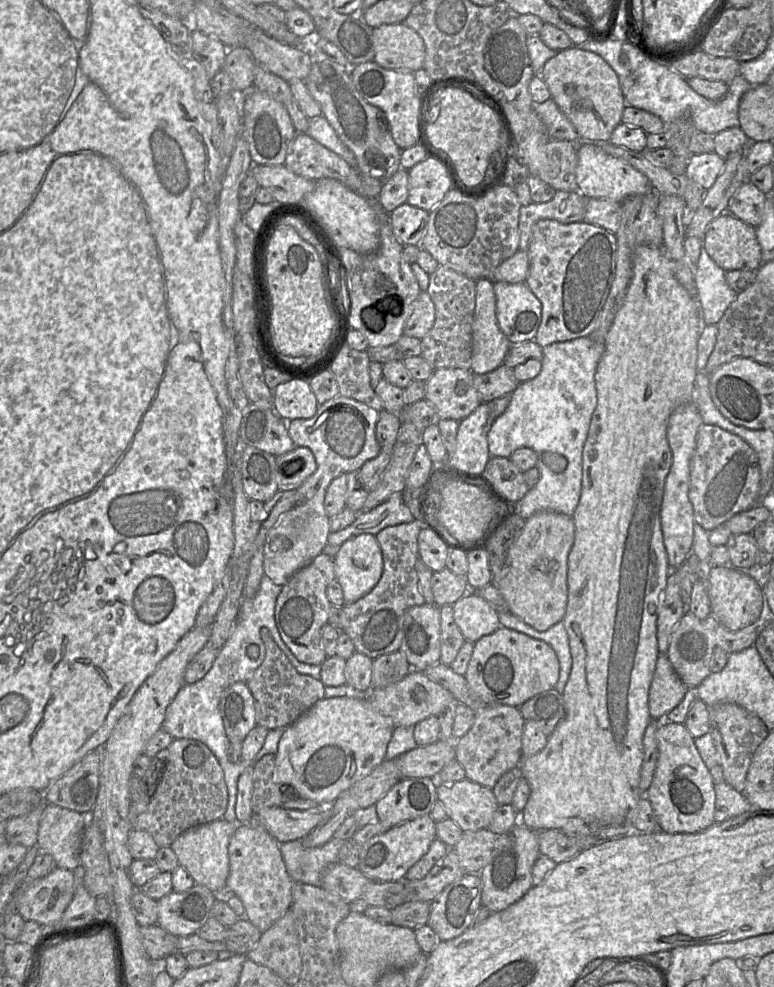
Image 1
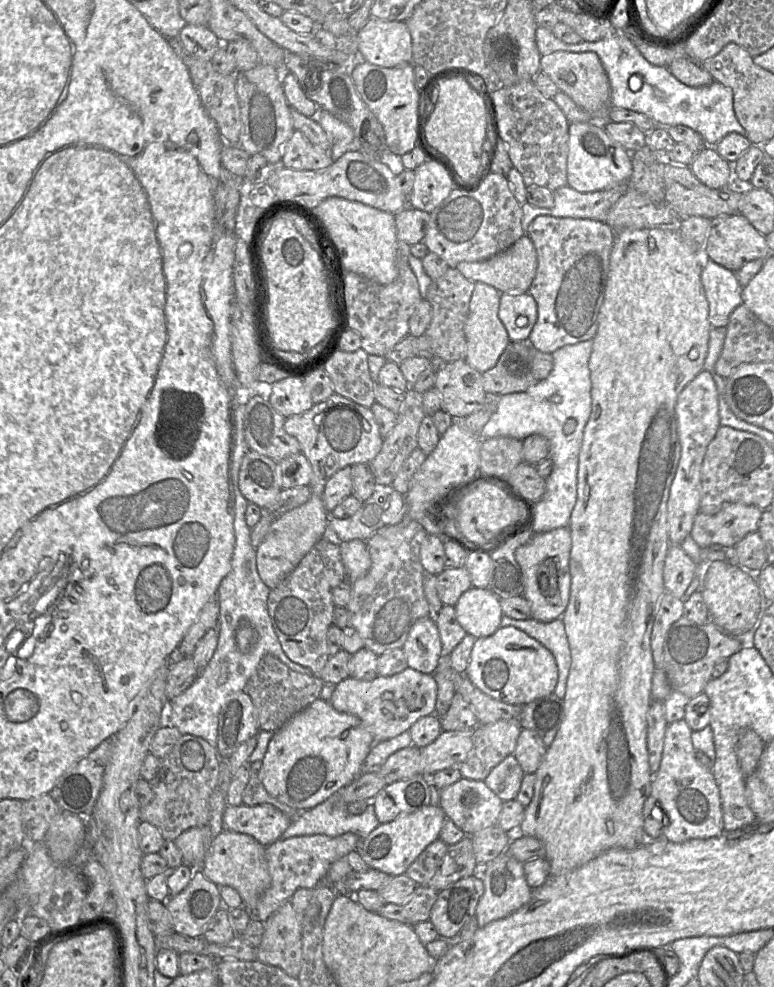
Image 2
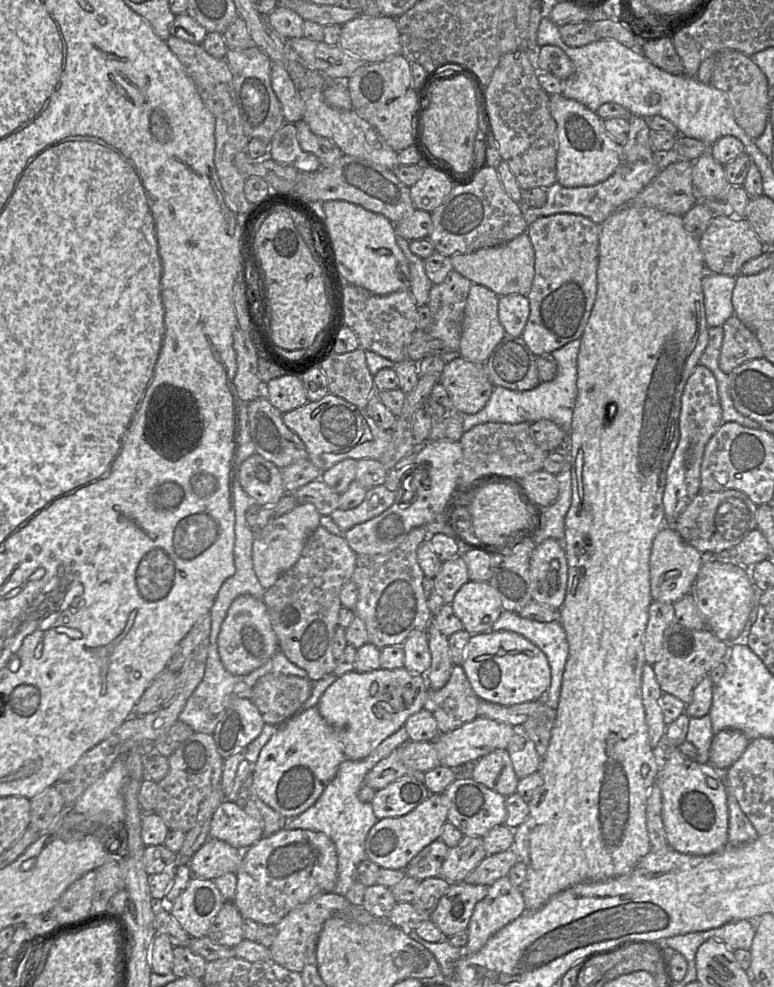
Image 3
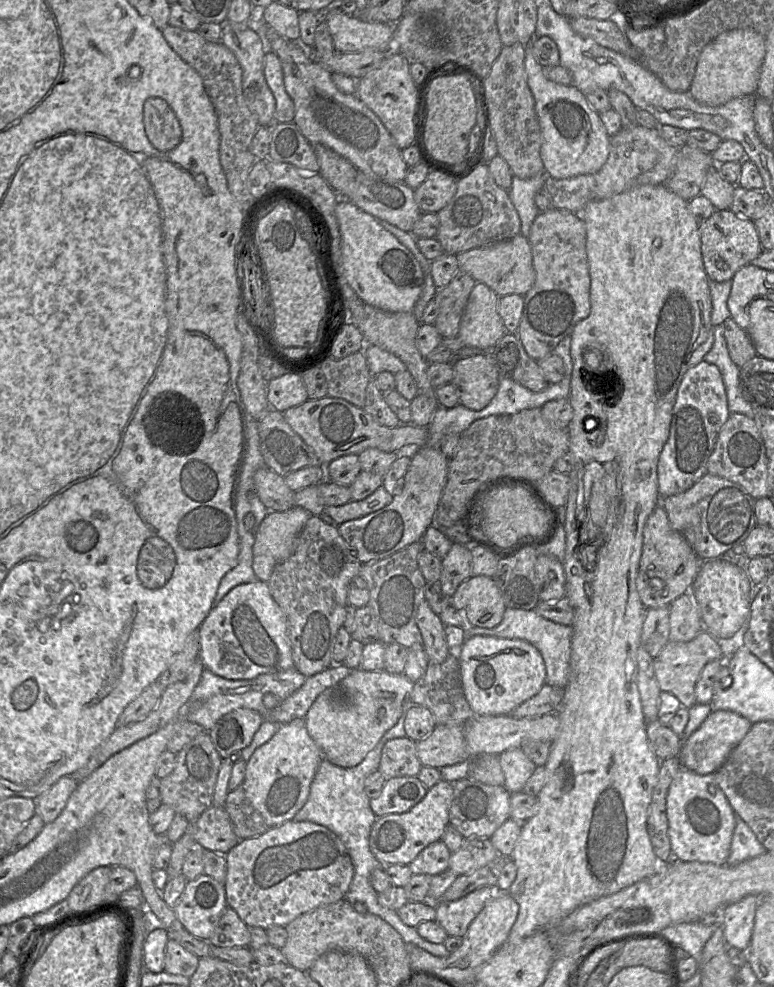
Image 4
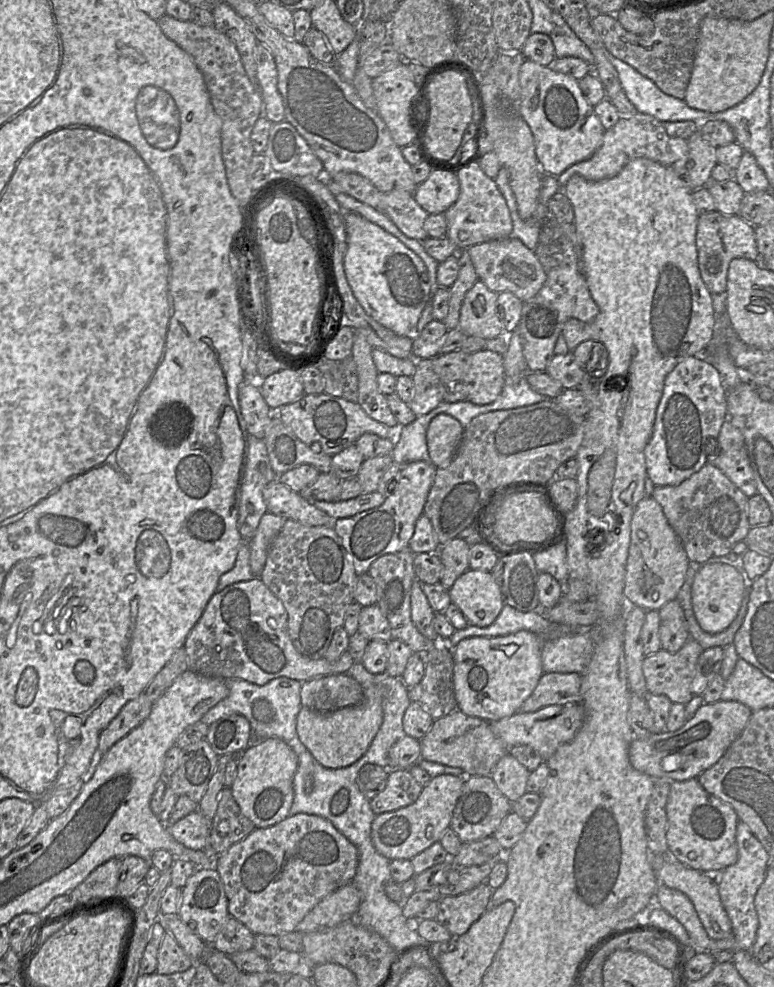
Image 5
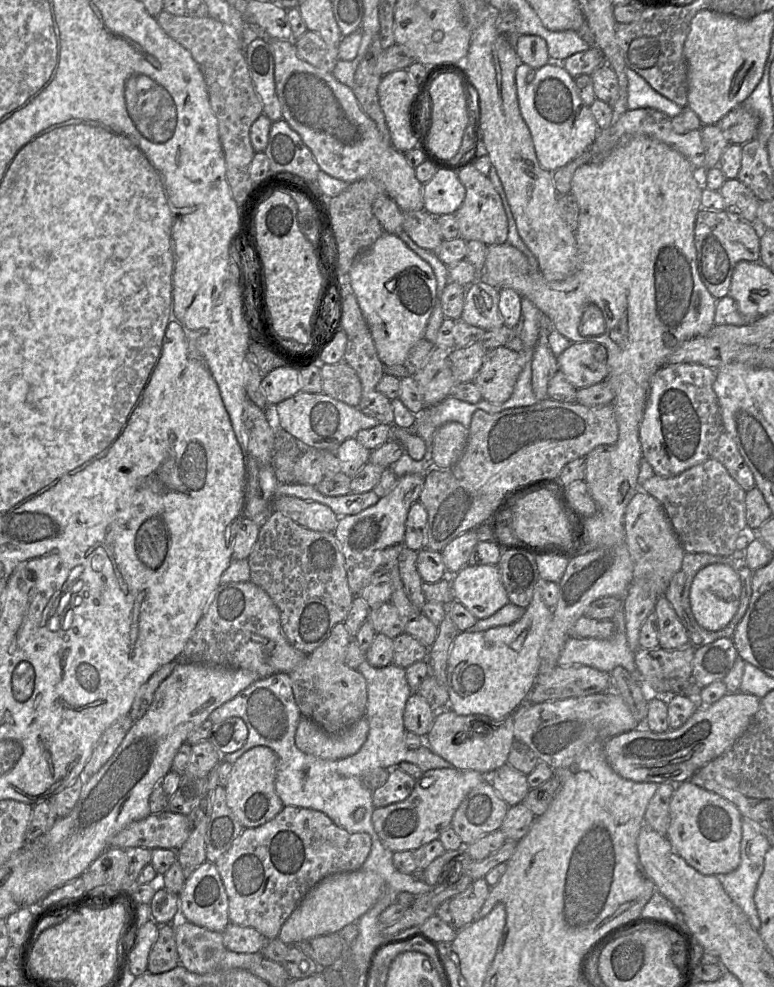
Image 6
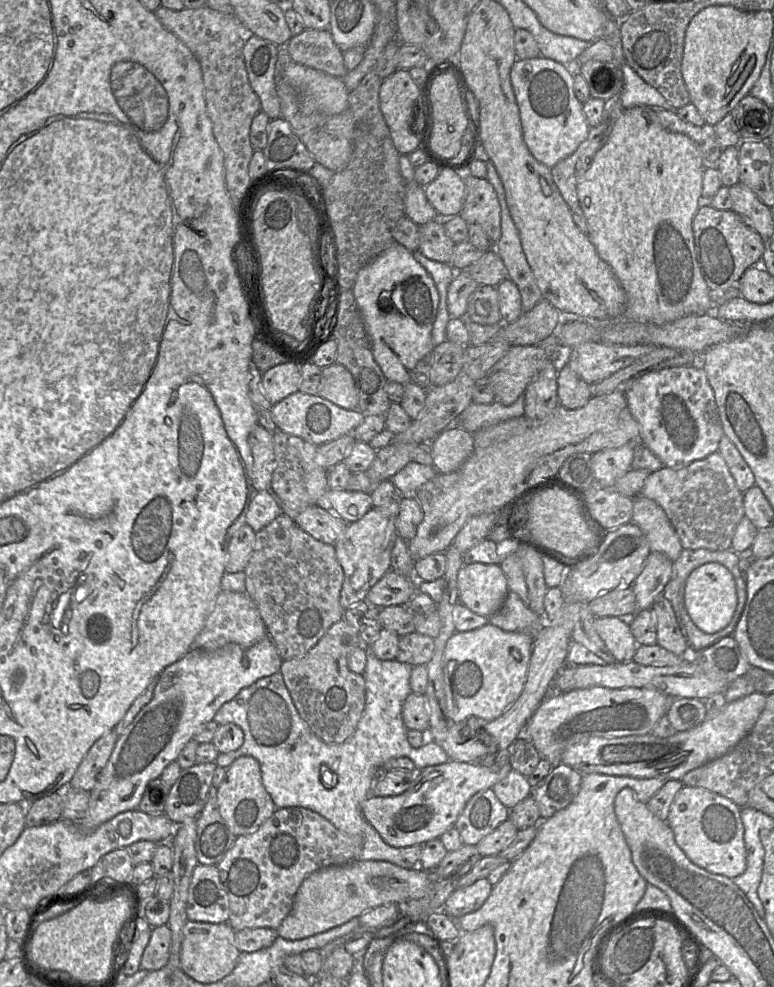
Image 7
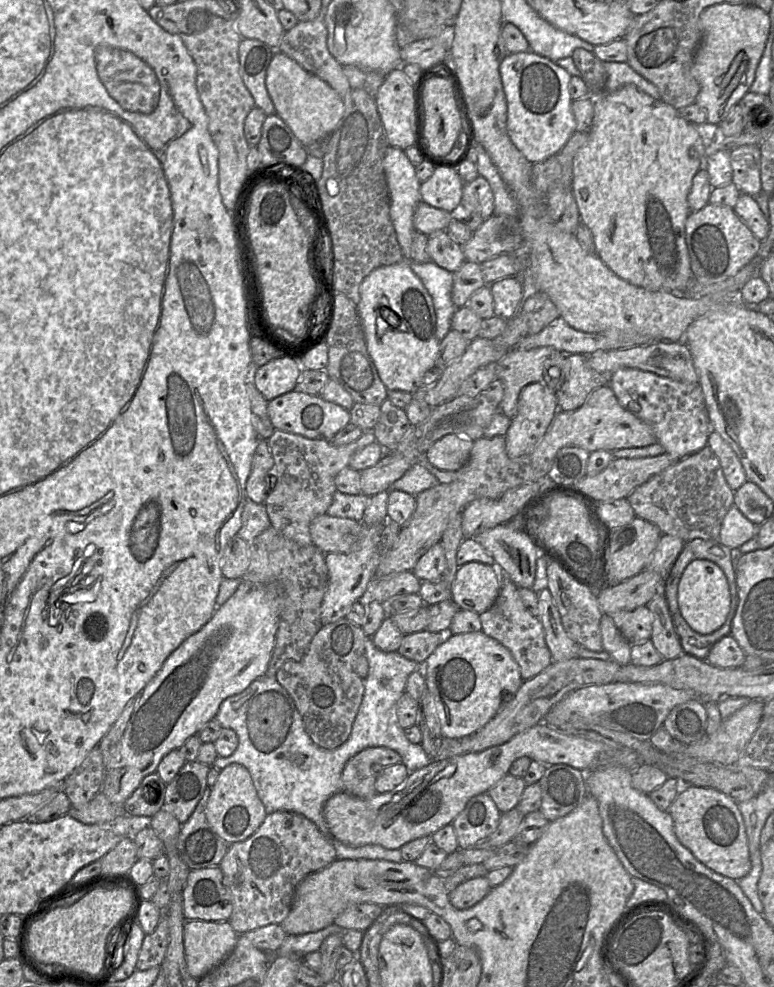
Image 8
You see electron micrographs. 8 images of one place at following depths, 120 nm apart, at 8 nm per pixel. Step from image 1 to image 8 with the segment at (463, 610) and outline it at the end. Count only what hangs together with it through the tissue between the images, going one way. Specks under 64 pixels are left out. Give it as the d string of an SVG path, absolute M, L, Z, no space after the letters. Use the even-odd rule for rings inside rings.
M468 562L457 570L455 579L450 586L451 599L459 609L481 614L496 601L504 578L507 578L504 573L501 570L495 570L491 565Z

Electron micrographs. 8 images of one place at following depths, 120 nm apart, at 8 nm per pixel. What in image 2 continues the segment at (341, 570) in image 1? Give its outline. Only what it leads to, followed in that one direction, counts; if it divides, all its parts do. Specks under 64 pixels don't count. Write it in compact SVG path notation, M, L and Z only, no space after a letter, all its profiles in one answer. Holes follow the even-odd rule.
M360 539L342 542L340 545L342 562L345 567L347 582L352 584L367 575L372 561L367 542Z

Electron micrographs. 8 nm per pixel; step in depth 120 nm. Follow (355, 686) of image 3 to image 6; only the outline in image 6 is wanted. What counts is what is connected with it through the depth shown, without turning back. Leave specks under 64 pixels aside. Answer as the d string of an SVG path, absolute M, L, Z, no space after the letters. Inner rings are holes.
M301 717L295 733L295 744L306 754L338 760L357 753L368 733L369 722L365 717L338 734L329 734L312 720Z

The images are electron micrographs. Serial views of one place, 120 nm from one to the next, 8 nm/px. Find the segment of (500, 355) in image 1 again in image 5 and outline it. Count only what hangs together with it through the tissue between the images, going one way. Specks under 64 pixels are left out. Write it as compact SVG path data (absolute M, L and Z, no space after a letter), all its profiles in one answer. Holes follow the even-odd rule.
M477 280L466 293L460 309L459 329L468 336L476 336L483 339L492 339L504 334L504 326L500 318L498 294L490 290L483 281Z

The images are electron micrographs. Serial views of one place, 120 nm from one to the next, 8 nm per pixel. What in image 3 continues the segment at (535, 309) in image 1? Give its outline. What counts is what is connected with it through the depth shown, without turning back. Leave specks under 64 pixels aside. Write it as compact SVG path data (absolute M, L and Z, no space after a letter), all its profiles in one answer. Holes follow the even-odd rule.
M509 294L499 296L498 318L508 335L520 337L530 314L526 295Z

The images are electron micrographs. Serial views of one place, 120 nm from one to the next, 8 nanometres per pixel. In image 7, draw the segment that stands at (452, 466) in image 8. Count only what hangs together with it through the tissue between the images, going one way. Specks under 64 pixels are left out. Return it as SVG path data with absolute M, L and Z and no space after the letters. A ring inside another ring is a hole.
M448 427L431 442L433 467L437 473L451 473L461 467L474 449L473 434L461 427Z

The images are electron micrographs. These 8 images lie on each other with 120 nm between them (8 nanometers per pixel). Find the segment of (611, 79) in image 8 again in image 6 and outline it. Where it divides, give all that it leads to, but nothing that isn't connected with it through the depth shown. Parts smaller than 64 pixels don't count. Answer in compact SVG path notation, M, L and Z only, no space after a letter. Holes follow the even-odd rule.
M627 65L625 72L628 79L628 109L654 108L669 117L674 117L682 112L682 106L657 92L642 76Z

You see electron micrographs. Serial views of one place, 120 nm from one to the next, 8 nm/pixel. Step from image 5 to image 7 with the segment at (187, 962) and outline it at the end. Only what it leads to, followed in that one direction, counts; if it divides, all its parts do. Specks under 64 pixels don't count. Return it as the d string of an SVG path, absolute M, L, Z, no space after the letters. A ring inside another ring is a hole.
M167 924L153 927L149 942L142 954L140 970L159 970L168 964L171 931Z

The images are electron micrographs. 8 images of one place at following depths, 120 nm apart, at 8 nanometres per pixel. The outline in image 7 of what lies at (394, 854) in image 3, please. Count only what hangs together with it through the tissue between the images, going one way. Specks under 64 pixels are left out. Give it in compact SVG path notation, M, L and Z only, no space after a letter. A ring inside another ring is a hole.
M509 751L485 755L479 764L448 760L443 764L414 771L410 787L396 796L371 796L361 805L364 818L391 846L404 848L423 845L439 838L455 822L469 799L477 792L492 787L512 770Z

